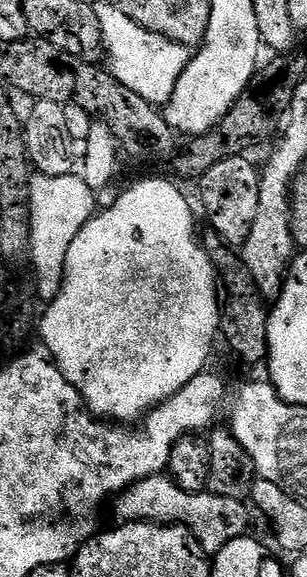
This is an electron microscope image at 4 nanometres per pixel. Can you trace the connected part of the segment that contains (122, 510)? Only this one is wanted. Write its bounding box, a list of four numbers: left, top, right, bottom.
[113,474,251,557]

